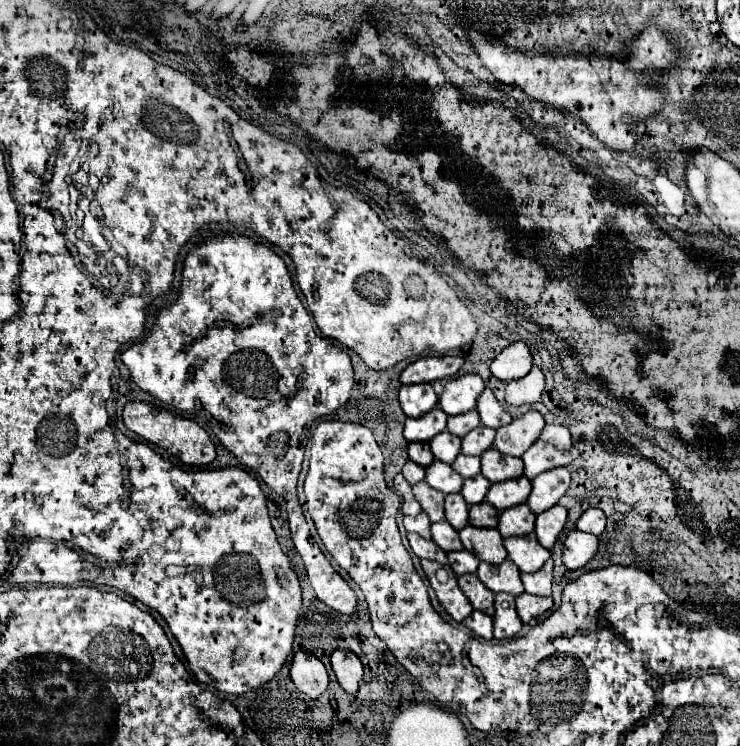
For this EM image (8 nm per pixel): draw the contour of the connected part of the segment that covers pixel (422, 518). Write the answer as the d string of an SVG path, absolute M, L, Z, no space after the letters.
M425 512L417 514L417 516L405 516L403 518L403 526L407 532L415 532L419 536L423 536L425 540L431 540L431 520L429 516L425 516Z

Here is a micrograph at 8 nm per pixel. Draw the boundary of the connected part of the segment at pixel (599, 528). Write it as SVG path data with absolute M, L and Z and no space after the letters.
M589 508L589 510L583 512L581 518L577 520L577 530L589 532L589 534L595 534L595 536L601 536L603 530L605 530L605 522L607 522L607 516L605 516L603 510L599 510L599 508Z

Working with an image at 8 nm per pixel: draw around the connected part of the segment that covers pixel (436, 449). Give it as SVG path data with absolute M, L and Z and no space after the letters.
M441 432L435 438L431 438L429 446L431 446L431 452L435 454L437 460L441 460L445 464L453 464L453 460L461 452L461 438L453 436L449 432Z

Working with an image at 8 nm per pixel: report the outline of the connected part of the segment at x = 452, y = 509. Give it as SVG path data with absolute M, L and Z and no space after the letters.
M449 494L445 498L445 520L455 528L461 530L467 526L469 518L469 504L461 494Z

